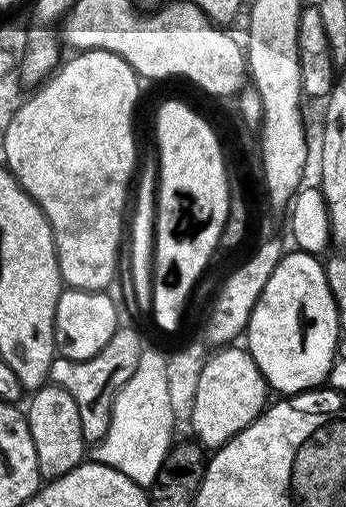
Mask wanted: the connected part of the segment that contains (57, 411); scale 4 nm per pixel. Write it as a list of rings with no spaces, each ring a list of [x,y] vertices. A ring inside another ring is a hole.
[[[46,383],[32,392],[29,399],[31,402],[25,405],[25,412],[29,423],[29,435],[33,435],[33,447],[37,447],[40,478],[60,477],[73,471],[73,467],[83,464],[85,442],[81,427],[81,411],[77,411],[73,395],[69,395],[69,391],[65,391],[60,385]]]

